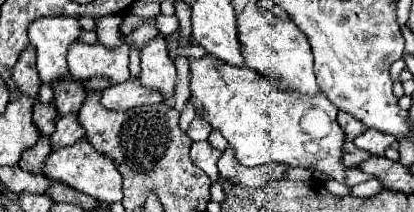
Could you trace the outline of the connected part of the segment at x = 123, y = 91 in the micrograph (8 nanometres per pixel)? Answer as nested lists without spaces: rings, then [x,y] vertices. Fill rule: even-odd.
[[[128,78],[122,84],[110,86],[102,92],[102,106],[110,110],[128,110],[144,104],[164,102],[166,96],[158,90],[146,90],[140,84],[140,78]]]

